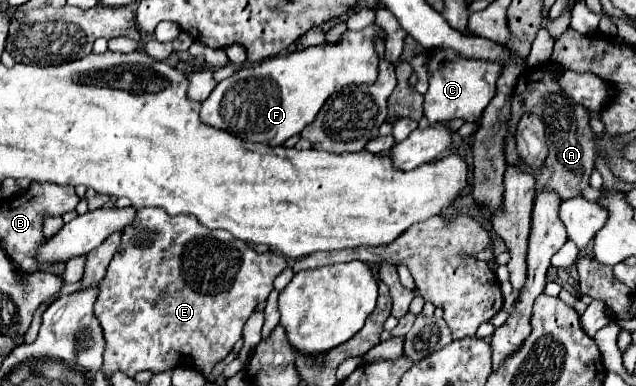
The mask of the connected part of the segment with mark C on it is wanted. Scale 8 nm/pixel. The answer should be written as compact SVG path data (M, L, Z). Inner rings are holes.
M450 47L432 49L428 53L428 93L424 97L424 115L434 125L450 119L478 121L486 105L496 95L496 79L500 75L500 63L482 59L468 59Z

